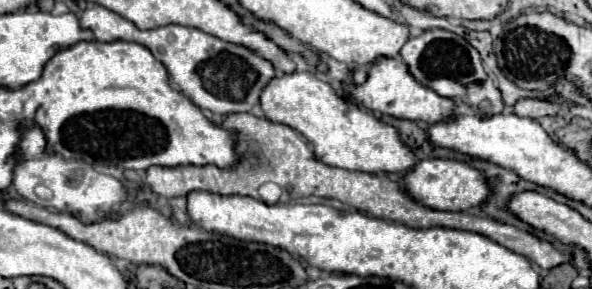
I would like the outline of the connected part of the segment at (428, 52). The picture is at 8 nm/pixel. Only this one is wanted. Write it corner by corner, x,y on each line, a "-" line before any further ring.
428,30
416,38
410,38
400,50
400,56
408,64
412,76
424,86
438,92
440,96
452,98
458,104
468,104
474,108
488,104
492,114
498,114
504,110
500,90
484,72
480,54
476,52
476,48
468,44
466,38
446,30

